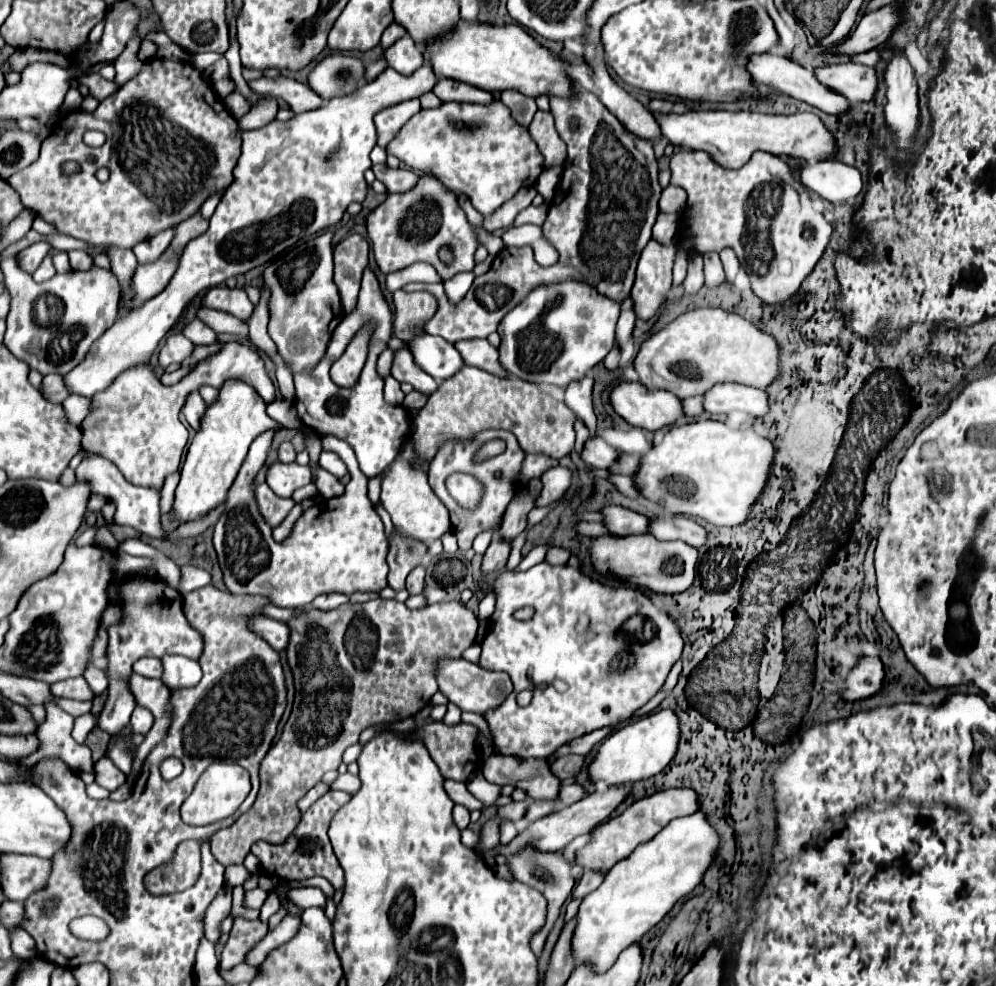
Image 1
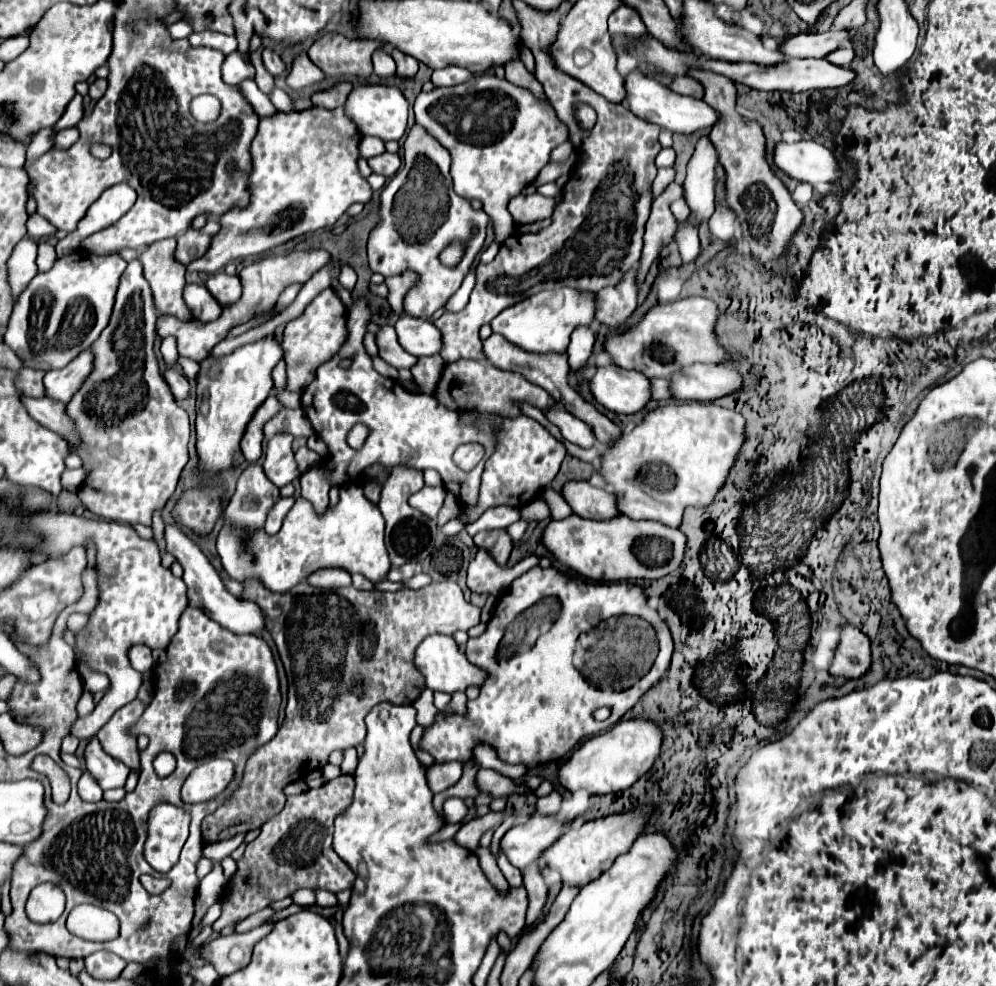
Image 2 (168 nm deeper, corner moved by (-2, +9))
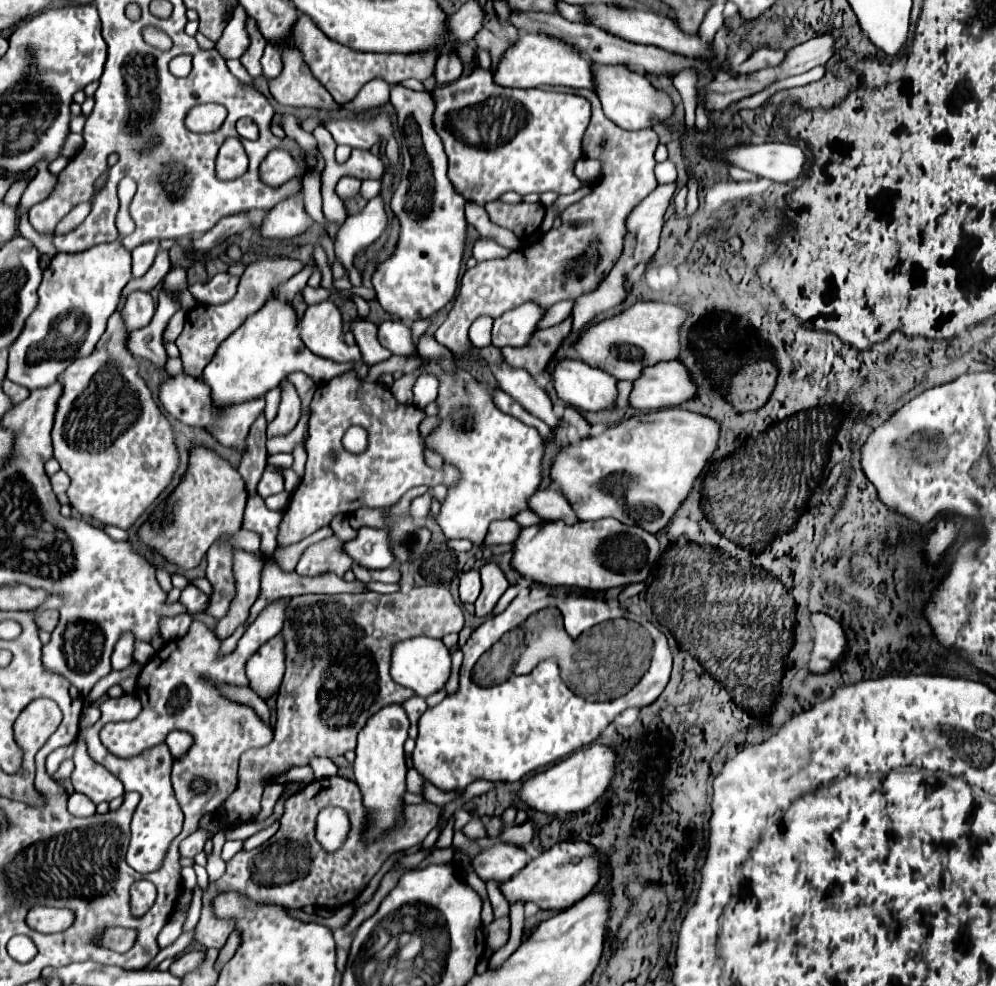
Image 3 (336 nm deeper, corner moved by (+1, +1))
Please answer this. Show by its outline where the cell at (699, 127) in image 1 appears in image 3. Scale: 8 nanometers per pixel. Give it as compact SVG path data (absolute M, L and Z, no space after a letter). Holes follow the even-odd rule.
M593 64L593 88L601 100L603 112L609 120L625 130L651 128L657 122L667 120L673 114L673 102L667 94L657 92L643 74L629 70L627 66L597 66Z

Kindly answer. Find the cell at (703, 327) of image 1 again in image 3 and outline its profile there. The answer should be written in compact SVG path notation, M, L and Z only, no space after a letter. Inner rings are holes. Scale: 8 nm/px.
M637 302L631 308L589 326L571 346L577 352L577 358L585 364L605 370L617 380L635 380L645 366L657 364L661 360L677 360L677 330L683 320L685 310L675 304Z

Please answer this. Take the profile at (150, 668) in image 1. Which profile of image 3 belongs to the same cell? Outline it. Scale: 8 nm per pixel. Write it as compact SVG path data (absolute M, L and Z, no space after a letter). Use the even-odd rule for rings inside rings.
M123 634L123 636L117 640L117 646L115 646L115 650L113 650L111 666L113 666L113 670L123 670L123 668L127 668L131 662L133 662L133 636Z

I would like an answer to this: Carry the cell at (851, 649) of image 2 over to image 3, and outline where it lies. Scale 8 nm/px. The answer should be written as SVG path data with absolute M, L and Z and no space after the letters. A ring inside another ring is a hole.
M809 614L809 622L815 630L815 644L809 658L809 670L823 674L843 658L847 646L845 634L841 626L825 614Z

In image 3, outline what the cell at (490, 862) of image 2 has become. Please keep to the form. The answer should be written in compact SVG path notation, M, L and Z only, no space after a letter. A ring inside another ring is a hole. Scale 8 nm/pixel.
M509 918L493 920L489 926L485 926L487 946L491 946L493 952L507 942L507 936L509 936Z

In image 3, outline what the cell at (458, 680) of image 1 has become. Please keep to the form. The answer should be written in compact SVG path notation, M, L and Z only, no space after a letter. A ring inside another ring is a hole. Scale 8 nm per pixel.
M417 636L417 638L407 638L395 644L391 650L391 678L399 686L411 688L417 696L429 696L445 688L449 672L451 672L451 656L441 640Z

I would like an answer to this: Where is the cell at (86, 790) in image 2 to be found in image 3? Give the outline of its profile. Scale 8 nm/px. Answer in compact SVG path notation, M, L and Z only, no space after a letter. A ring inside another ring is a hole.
M73 792L73 794L69 796L67 810L69 810L69 814L73 814L73 816L93 816L93 814L95 814L95 804L93 804L85 794Z

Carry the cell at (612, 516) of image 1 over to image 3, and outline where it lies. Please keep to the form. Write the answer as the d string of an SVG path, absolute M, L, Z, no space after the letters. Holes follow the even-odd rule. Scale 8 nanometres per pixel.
M547 488L547 490L537 490L533 498L529 498L529 510L535 512L541 520L563 520L567 524L575 524L577 518L569 506L569 502L563 498L561 492Z

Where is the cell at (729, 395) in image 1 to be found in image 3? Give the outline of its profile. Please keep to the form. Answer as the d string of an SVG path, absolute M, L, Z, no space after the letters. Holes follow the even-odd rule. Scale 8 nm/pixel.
M657 362L657 366L645 368L641 378L633 382L629 406L637 410L659 410L679 406L695 394L697 388L681 362Z

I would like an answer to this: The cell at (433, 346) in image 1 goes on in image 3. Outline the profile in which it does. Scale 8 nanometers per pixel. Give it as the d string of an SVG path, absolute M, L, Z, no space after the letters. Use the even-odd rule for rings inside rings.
M385 320L377 326L377 338L391 354L409 356L415 352L415 342L411 340L411 330L399 320Z

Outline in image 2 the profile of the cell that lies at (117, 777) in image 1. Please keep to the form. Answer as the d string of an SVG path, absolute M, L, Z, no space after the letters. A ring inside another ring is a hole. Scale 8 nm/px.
M92 738L90 744L86 746L84 760L86 760L86 770L96 778L96 782L104 790L124 786L124 782L130 774L130 770L128 770L128 766L124 766L124 762L112 758L110 754L106 754L102 750L98 738Z

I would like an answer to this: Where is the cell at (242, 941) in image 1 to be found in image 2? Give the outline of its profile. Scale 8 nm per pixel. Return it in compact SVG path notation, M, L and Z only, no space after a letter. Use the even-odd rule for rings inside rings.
M338 776L330 782L326 782L322 788L316 790L308 790L304 794L298 796L290 796L284 810L274 816L270 822L266 822L258 834L258 838L254 842L250 842L246 846L246 854L244 860L238 864L238 874L232 878L232 882L228 882L226 888L226 898L224 898L224 908L222 908L222 916L214 922L216 930L222 930L226 926L238 924L240 920L256 914L258 910L266 908L270 902L274 900L282 900L286 896L290 896L294 890L298 888L324 888L330 892L340 892L352 886L354 882L354 872L350 870L350 866L334 852L332 848L332 834L334 834L334 818L352 802L352 792L354 792L354 778L352 776ZM296 830L296 834L306 834L310 836L310 852L304 856L304 852L298 854L298 848L292 852L290 850L290 834Z

